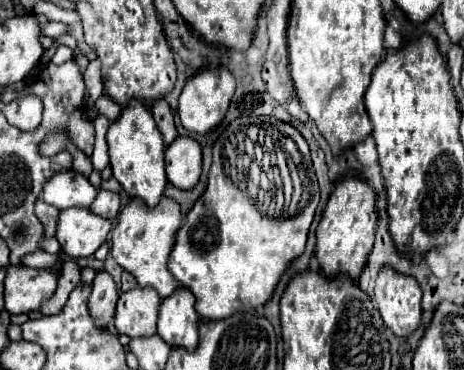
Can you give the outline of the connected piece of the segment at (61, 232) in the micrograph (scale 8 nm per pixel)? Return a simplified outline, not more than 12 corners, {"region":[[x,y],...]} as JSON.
{"region":[[65,209],[55,239],[73,259],[91,257],[111,221],[89,209]]}

